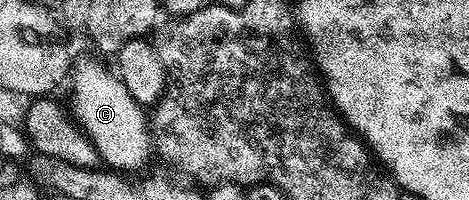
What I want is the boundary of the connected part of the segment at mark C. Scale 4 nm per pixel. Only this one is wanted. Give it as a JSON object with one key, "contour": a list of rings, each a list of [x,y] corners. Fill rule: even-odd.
{"contour":[[[95,55],[78,57],[72,65],[72,112],[75,123],[88,141],[96,147],[96,155],[109,169],[121,174],[136,172],[150,156],[150,128],[146,123],[145,109],[132,97],[119,75],[108,68]]]}

